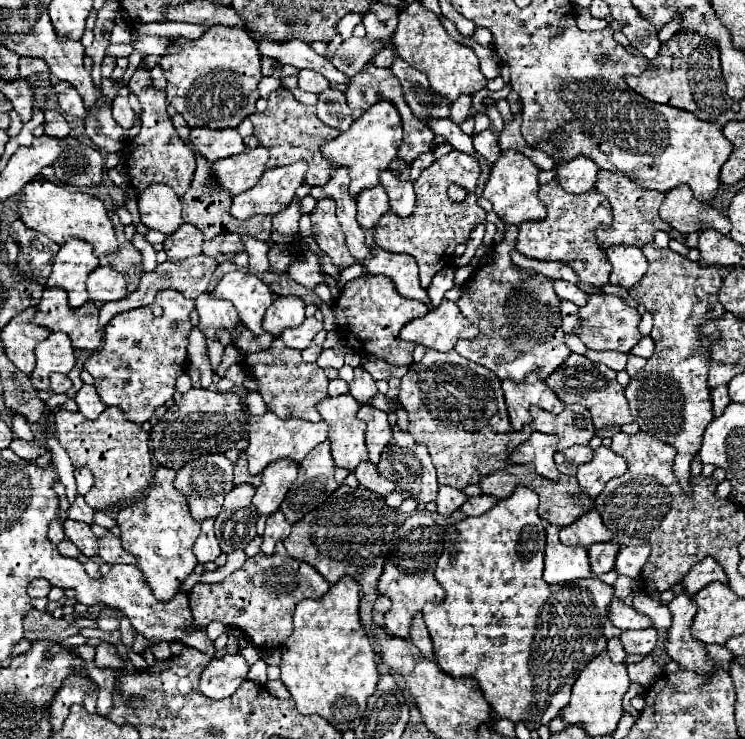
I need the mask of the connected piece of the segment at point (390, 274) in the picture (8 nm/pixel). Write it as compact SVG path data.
M374 245L372 257L364 261L364 269L370 275L386 275L402 297L418 299L418 301L430 305L426 289L420 287L418 265L416 265L414 257L410 257L406 253L382 251L378 245Z

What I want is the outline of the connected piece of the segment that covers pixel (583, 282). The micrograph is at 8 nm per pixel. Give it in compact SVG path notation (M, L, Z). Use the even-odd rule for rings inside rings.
M550 181L548 185L540 187L540 201L544 203L548 215L536 223L522 223L520 233L516 239L516 249L528 257L542 259L542 261L568 261L570 267L580 277L578 287L582 291L600 289L608 283L610 263L606 253L596 243L594 231L598 225L608 225L612 221L612 211L608 199L598 191L586 191L582 195L566 193L558 181Z

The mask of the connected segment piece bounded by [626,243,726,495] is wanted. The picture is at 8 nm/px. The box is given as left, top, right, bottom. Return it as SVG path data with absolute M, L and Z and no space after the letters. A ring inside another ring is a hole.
M648 243L642 247L642 253L646 255L650 267L640 283L628 293L654 315L654 329L650 335L656 343L656 349L648 363L630 379L626 387L626 399L630 403L634 421L640 425L640 431L662 439L678 451L672 469L684 493L692 495L690 463L700 449L704 429L714 419L710 389L706 385L706 347L700 343L698 327L706 319L716 319L726 311L716 297L722 277L718 267L700 267L698 261L690 261L686 255L678 255L668 247L662 249L654 243Z

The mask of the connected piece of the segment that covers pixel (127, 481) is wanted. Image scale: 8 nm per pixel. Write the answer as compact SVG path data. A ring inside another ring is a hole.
M106 407L106 411L94 419L84 419L82 413L56 409L52 413L54 435L60 445L68 451L74 469L86 467L94 475L94 487L86 493L86 503L94 511L114 513L124 503L142 497L154 477L154 465L150 455L150 435L138 423L128 423L118 407Z

